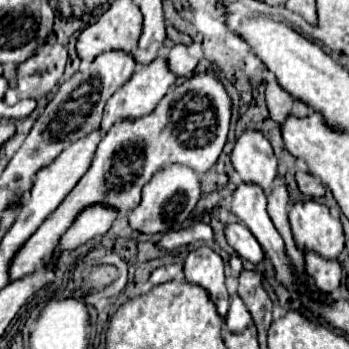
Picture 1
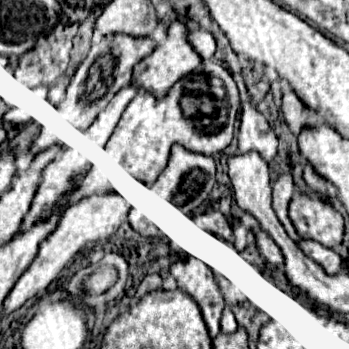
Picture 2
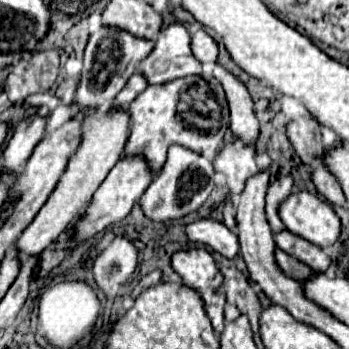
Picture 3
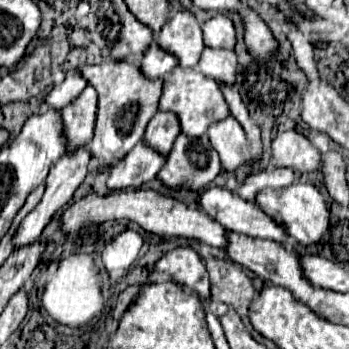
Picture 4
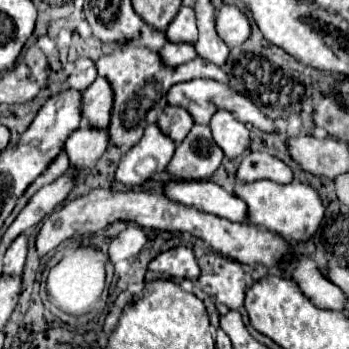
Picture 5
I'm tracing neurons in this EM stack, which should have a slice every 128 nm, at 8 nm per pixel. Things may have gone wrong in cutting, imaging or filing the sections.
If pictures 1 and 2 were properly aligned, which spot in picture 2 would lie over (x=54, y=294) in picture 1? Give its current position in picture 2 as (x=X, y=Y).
(x=45, y=305)

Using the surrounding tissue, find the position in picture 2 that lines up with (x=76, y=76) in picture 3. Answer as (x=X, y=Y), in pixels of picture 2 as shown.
(x=82, y=68)

